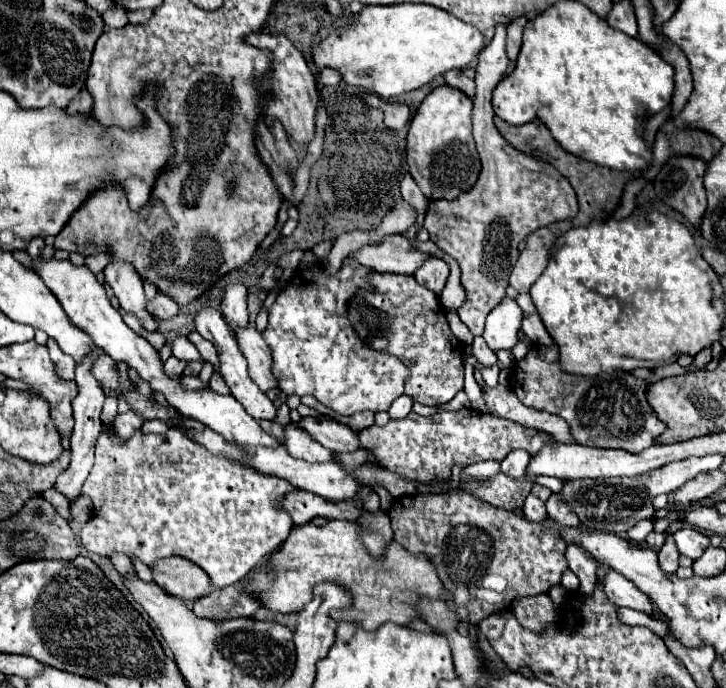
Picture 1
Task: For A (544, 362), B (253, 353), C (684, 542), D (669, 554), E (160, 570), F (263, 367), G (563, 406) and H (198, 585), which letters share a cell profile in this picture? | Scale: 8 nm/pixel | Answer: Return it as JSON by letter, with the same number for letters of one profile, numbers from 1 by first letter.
{"A":1,"B":2,"C":3,"D":4,"E":5,"F":2,"G":1,"H":5}

